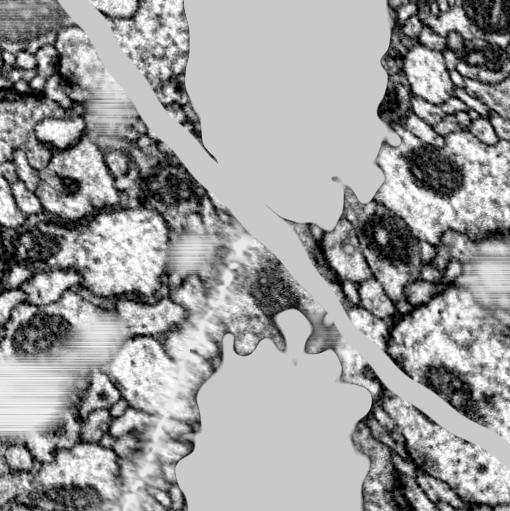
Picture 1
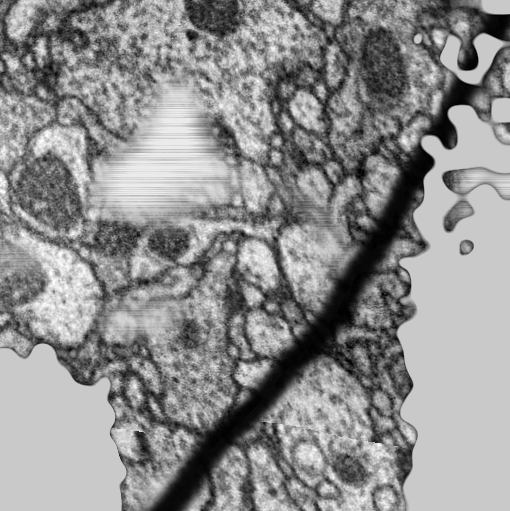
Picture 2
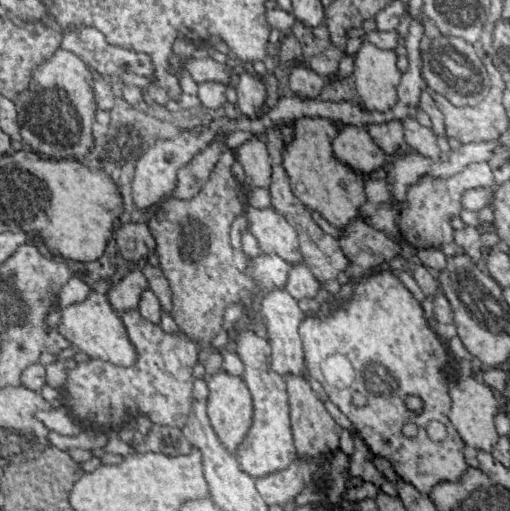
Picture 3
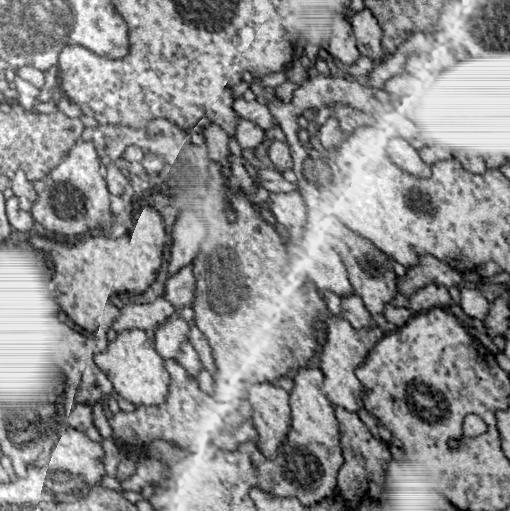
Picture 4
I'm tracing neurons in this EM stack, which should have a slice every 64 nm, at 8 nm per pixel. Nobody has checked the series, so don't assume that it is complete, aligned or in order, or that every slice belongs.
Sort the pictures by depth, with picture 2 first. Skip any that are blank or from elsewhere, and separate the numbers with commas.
2, 3, 4, 1

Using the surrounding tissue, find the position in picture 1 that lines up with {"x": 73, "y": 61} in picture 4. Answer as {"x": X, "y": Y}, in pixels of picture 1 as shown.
{"x": 68, "y": 41}

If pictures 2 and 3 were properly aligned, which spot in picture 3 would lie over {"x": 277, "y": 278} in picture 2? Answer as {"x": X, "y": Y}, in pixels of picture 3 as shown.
{"x": 272, "y": 171}

